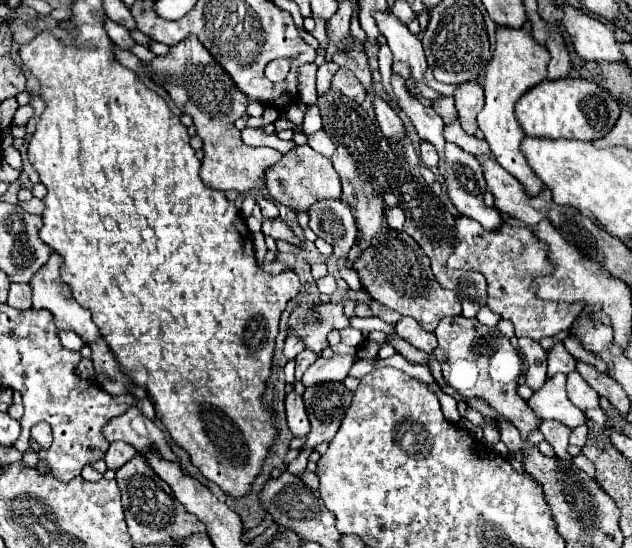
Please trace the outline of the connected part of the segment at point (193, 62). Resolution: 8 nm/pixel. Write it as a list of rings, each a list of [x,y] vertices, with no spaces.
[[[187,37],[179,45],[173,45],[169,55],[157,57],[147,65],[149,77],[167,89],[173,103],[187,115],[193,117],[197,135],[203,139],[203,167],[201,179],[205,185],[229,191],[237,189],[239,193],[249,193],[263,179],[263,169],[277,163],[281,153],[269,147],[247,147],[241,141],[241,131],[235,129],[235,121],[245,113],[249,99],[233,85],[229,75],[219,67],[219,63],[205,51],[197,37]]]

